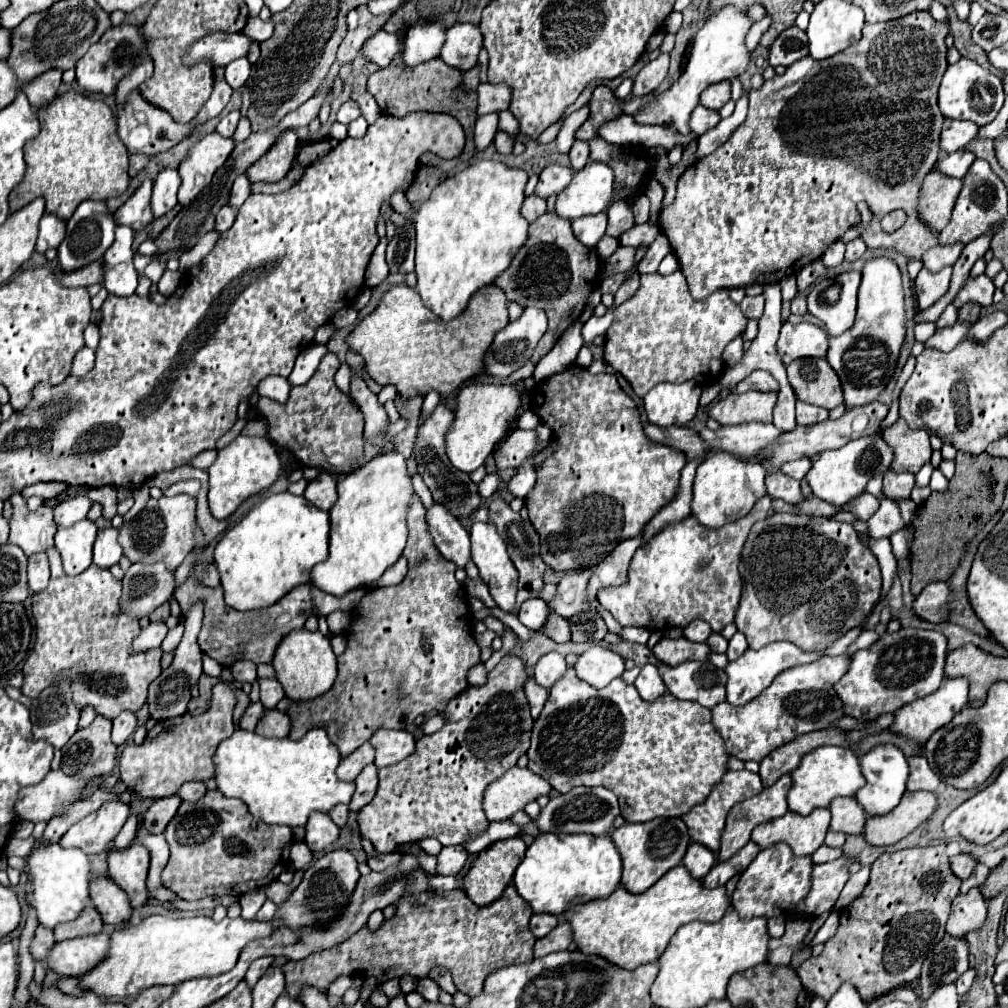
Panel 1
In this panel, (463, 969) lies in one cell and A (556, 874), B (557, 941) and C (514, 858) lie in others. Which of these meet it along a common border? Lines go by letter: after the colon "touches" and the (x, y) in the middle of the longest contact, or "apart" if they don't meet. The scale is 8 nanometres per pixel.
A: touches (524, 899)
B: touches (532, 948)
C: touches (479, 904)

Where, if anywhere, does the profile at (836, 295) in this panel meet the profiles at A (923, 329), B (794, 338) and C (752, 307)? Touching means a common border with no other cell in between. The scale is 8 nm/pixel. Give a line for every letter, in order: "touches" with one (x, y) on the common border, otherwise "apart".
A: apart
B: touches (823, 329)
C: apart

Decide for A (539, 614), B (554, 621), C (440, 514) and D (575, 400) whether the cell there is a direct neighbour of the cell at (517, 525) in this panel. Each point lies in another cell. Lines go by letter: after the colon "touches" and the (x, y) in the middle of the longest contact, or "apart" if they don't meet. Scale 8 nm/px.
A: touches (525, 600)
B: apart
C: apart
D: touches (539, 543)

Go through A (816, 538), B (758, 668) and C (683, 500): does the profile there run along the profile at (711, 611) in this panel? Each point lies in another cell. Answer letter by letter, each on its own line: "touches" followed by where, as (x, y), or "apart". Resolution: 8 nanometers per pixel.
A: touches (739, 562)
B: apart
C: touches (664, 525)

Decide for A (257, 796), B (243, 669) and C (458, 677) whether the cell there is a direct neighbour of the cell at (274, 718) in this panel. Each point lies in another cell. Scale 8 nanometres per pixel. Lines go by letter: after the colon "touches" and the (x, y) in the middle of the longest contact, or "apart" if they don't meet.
A: touches (269, 737)
B: apart
C: touches (290, 723)

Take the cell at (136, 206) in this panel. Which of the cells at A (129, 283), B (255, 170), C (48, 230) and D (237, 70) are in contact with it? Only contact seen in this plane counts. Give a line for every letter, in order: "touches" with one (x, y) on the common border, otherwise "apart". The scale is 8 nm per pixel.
A: touches (128, 226)
B: apart
C: apart
D: apart

